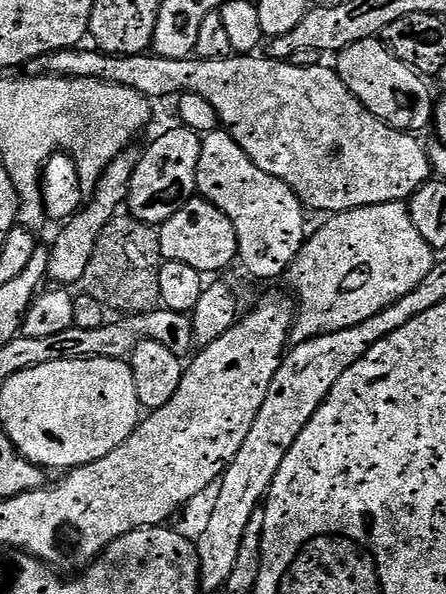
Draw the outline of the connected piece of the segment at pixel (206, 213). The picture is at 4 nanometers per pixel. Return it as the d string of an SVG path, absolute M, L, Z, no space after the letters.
M201 198L189 200L183 208L176 210L176 214L172 214L172 218L168 218L160 225L158 237L163 261L184 262L184 266L192 266L192 270L203 274L222 272L230 263L238 260L238 235L232 222L215 204L209 204L207 200Z

